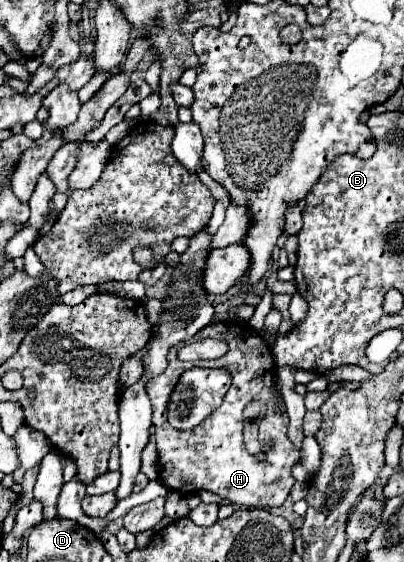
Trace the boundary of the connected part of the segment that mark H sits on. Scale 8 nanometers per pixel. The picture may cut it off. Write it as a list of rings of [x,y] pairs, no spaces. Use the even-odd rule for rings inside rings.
[[[237,322],[209,324],[182,344],[190,344],[208,337],[223,338],[229,344],[229,352],[213,362],[181,362],[177,358],[179,346],[173,346],[167,354],[165,372],[153,376],[145,384],[147,396],[153,404],[153,426],[155,426],[155,440],[157,440],[157,452],[159,452],[159,478],[169,490],[177,490],[183,494],[193,494],[203,488],[203,490],[215,492],[217,496],[221,496],[231,504],[245,506],[245,508],[281,506],[295,482],[291,478],[291,466],[299,462],[299,454],[293,450],[293,444],[287,438],[289,418],[285,414],[285,406],[281,404],[279,412],[273,406],[275,362],[271,356],[271,348],[257,332],[251,330],[249,324],[237,324]],[[191,366],[227,368],[233,376],[233,384],[225,394],[223,404],[207,420],[203,420],[195,430],[179,432],[179,430],[173,430],[167,422],[167,414],[165,414],[167,396],[171,394],[171,388],[175,386],[175,380],[179,380],[181,372]],[[253,400],[261,400],[267,404],[267,414],[259,426],[259,440],[263,444],[263,450],[267,450],[265,462],[259,462],[243,446],[243,410]],[[265,438],[271,438],[273,446],[267,446]]]

